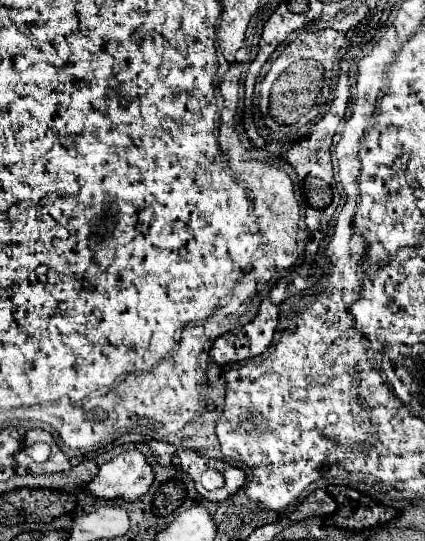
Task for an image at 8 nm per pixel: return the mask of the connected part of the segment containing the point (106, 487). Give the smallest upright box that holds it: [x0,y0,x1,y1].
[88,451,154,501]

